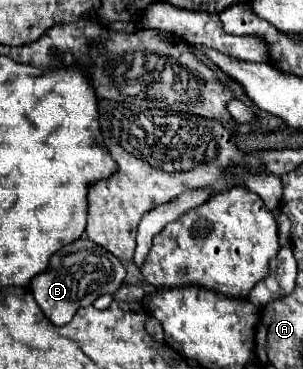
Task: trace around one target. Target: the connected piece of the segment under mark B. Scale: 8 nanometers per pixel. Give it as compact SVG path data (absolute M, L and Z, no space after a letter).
M82 235L80 239L68 243L50 257L48 269L32 279L30 289L44 315L48 315L52 323L64 325L72 319L78 307L92 305L100 295L116 293L124 277L126 277L126 269L122 261Z

